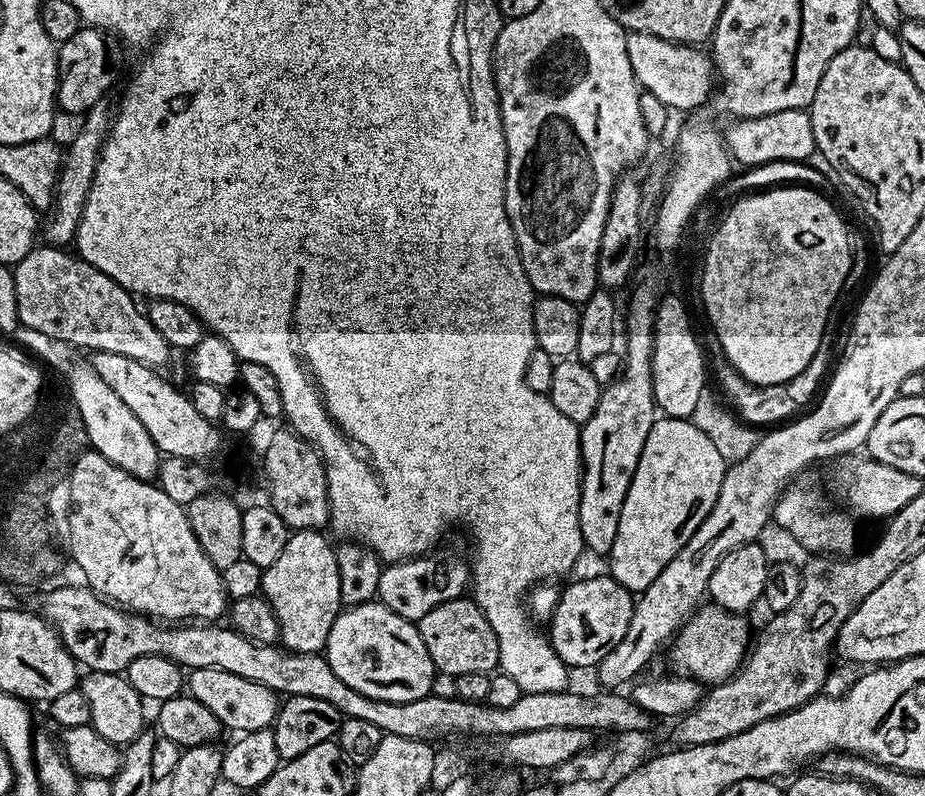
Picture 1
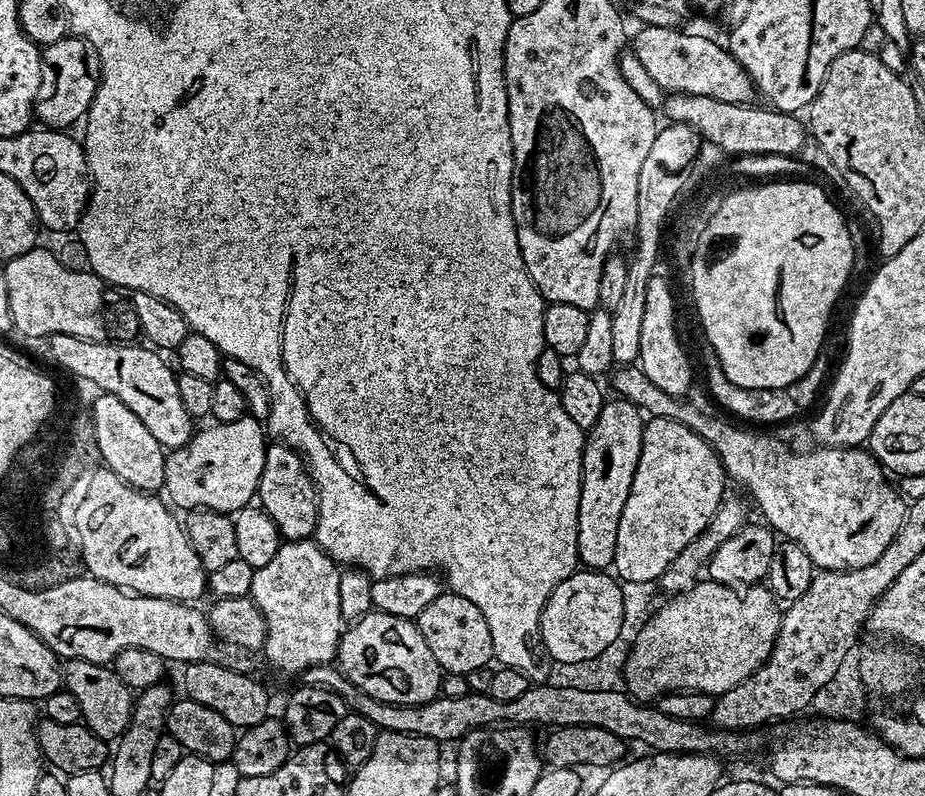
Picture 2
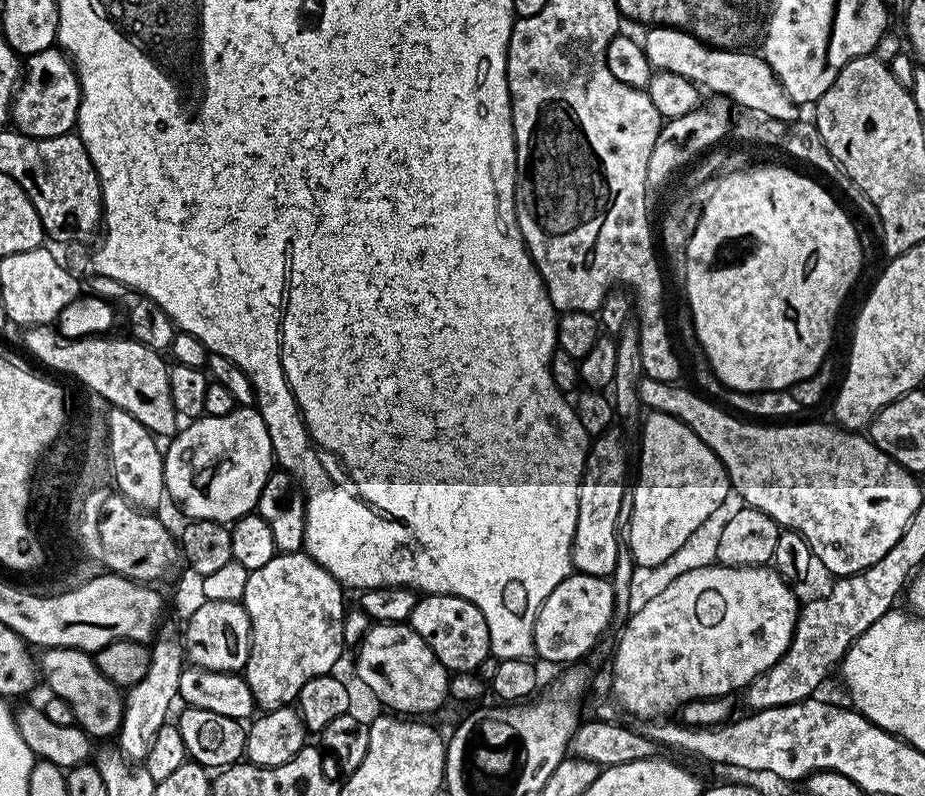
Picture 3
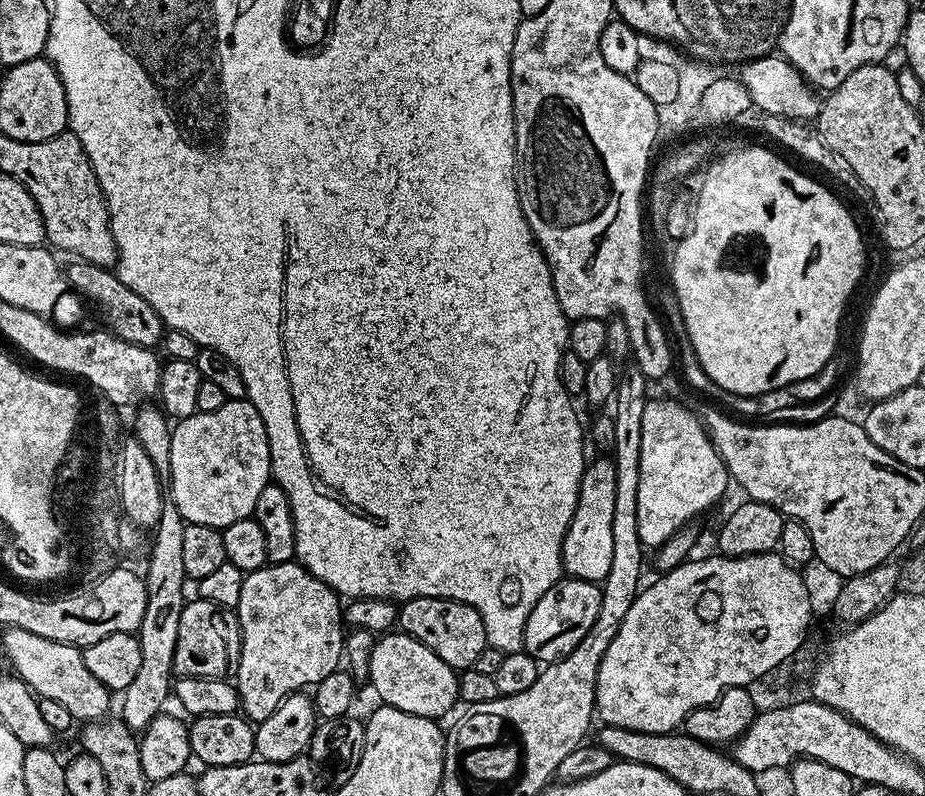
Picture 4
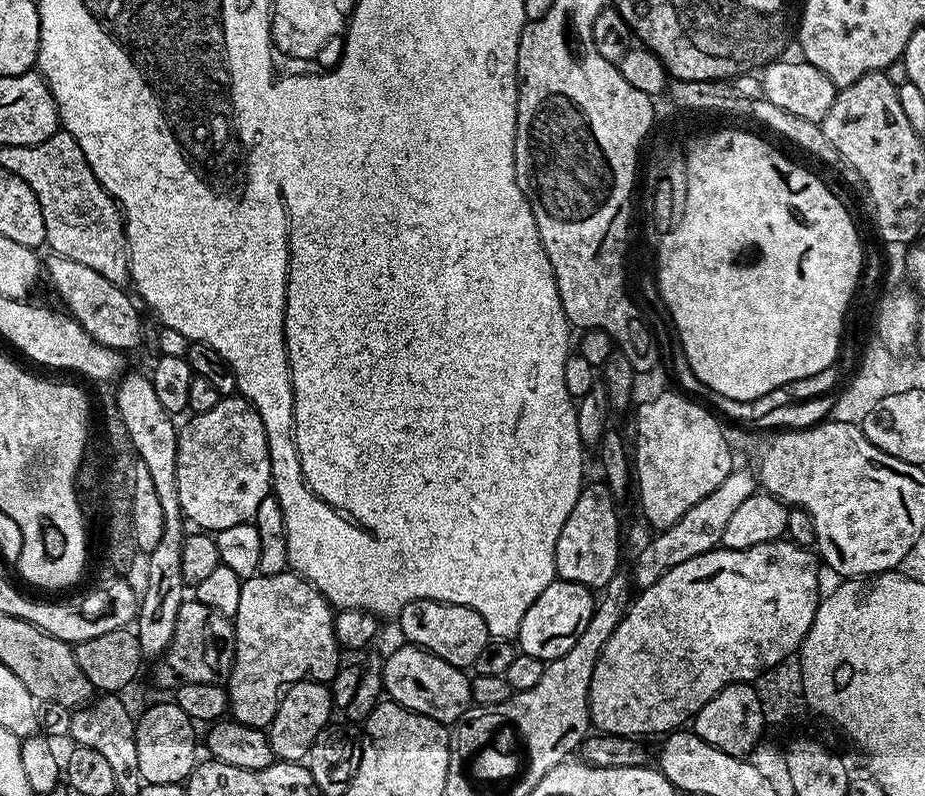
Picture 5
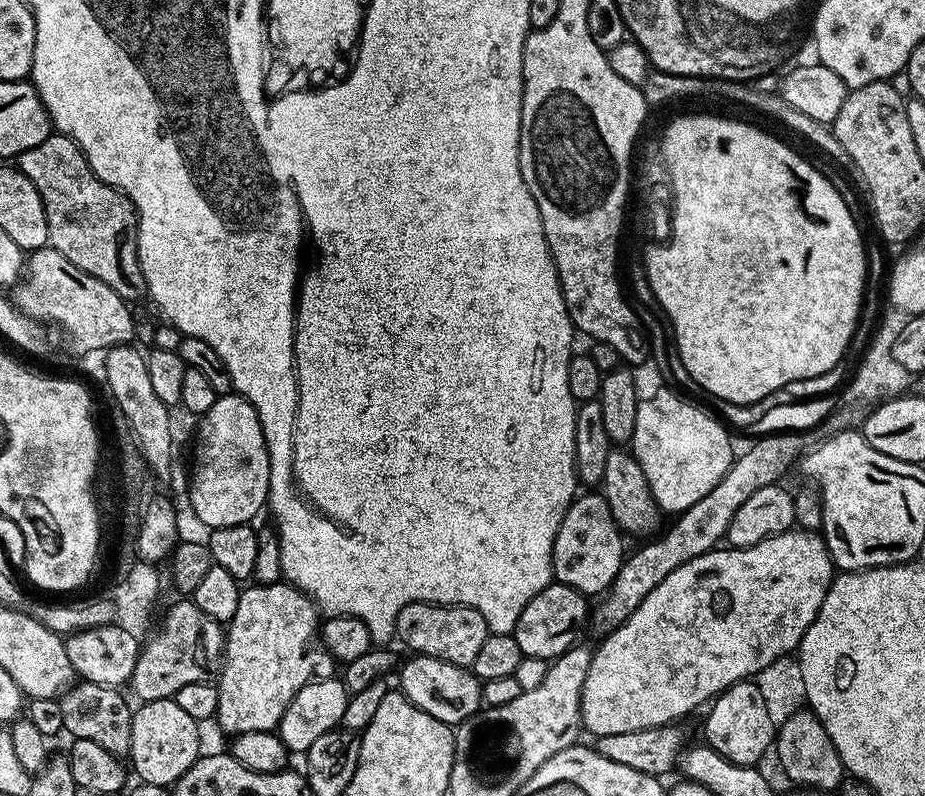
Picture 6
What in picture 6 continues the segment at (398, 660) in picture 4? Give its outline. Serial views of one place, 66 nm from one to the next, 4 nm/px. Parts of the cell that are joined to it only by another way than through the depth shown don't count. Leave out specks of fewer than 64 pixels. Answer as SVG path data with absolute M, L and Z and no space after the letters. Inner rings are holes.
M413 655L412 660L408 660L399 665L400 672L399 691L404 693L418 710L426 710L434 718L438 718L449 726L455 726L464 720L469 720L471 716L481 711L480 688L481 681L468 668L460 668L457 664L451 664L445 660L439 660L433 656Z

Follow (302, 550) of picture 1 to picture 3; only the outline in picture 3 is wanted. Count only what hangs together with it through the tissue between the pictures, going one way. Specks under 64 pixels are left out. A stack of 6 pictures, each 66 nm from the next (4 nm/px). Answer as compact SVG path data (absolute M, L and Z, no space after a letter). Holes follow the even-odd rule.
M303 550L279 553L270 558L266 566L258 566L258 570L248 573L242 603L246 614L250 614L252 645L242 675L254 694L257 709L273 712L289 707L299 696L302 686L310 682L310 678L329 675L335 669L332 667L339 662L340 655L346 652L344 595L346 592L341 584Z

